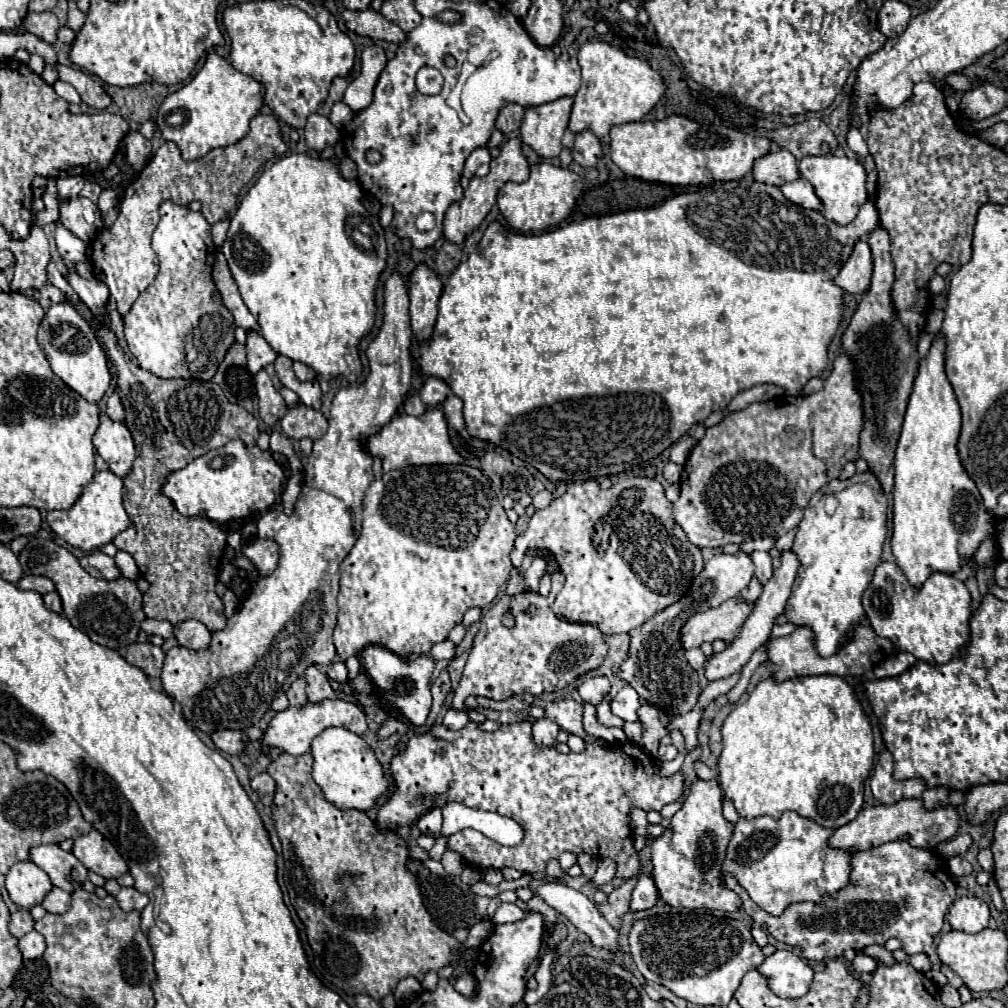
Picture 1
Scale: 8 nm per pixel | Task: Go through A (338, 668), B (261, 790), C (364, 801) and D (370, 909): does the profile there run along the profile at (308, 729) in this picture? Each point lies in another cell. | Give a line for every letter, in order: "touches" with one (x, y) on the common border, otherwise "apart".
A: apart
B: apart
C: touches (332, 726)
D: touches (294, 754)

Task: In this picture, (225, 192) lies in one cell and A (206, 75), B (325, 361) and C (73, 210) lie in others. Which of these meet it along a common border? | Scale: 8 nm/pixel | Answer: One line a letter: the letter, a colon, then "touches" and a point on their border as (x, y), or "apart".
A: touches (212, 148)
B: touches (265, 166)
C: touches (97, 237)

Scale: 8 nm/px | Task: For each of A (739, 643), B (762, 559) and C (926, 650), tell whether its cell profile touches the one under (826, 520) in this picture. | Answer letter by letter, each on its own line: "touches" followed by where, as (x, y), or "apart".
A: touches (793, 581)
B: apart
C: touches (865, 590)

